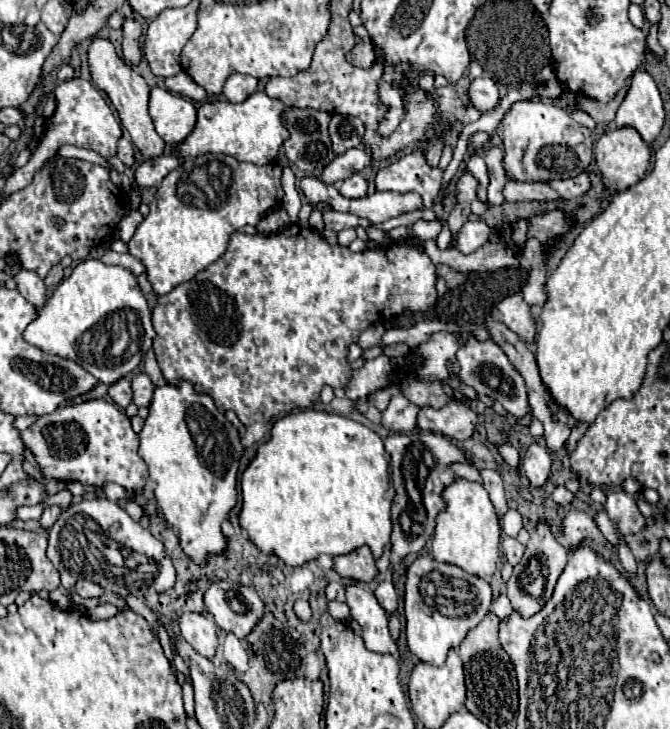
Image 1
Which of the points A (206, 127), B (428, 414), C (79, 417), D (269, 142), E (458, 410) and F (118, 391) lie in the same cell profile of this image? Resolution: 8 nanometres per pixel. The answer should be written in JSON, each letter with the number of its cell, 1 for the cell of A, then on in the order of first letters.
{"A":1,"B":2,"C":3,"D":1,"E":2,"F":4}

